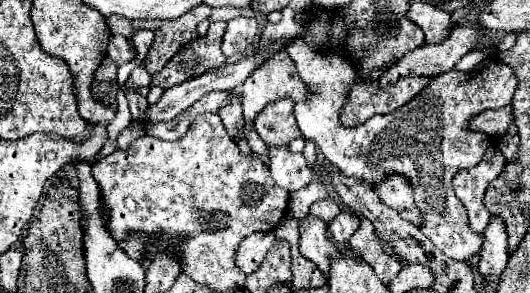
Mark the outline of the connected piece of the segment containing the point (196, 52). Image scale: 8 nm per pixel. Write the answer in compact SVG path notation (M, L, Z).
M211 23L205 37L199 37L181 47L175 57L151 79L151 85L169 89L187 79L199 77L225 65L227 57L221 53L221 39L227 23Z

